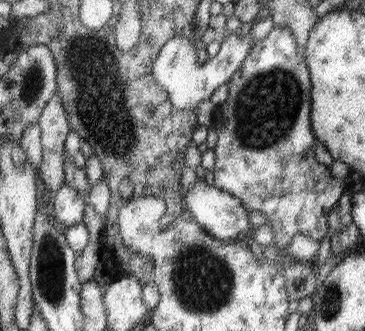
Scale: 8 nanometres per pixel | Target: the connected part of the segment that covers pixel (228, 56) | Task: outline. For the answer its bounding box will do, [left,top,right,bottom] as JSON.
[152,30,255,110]

